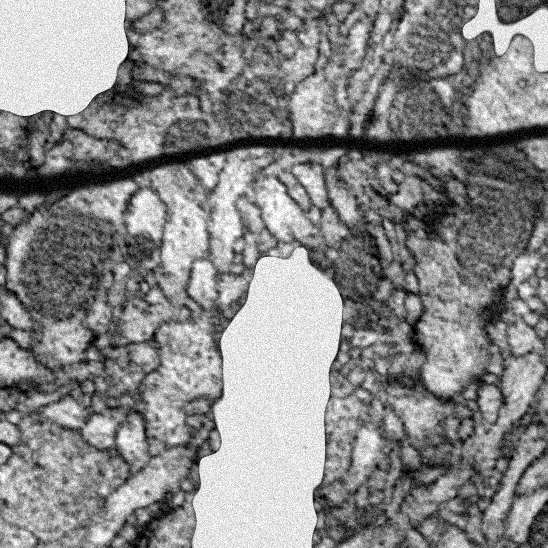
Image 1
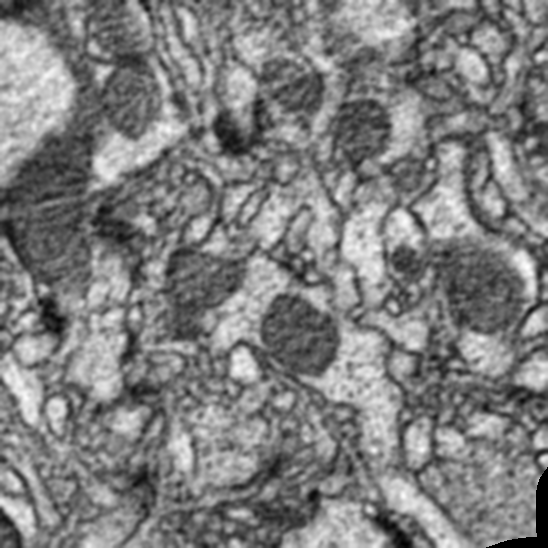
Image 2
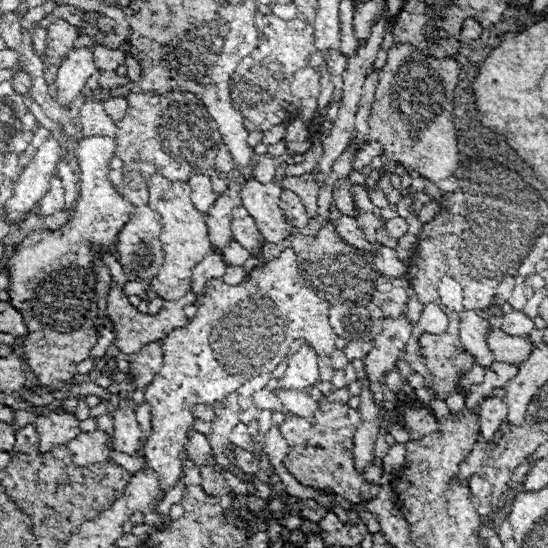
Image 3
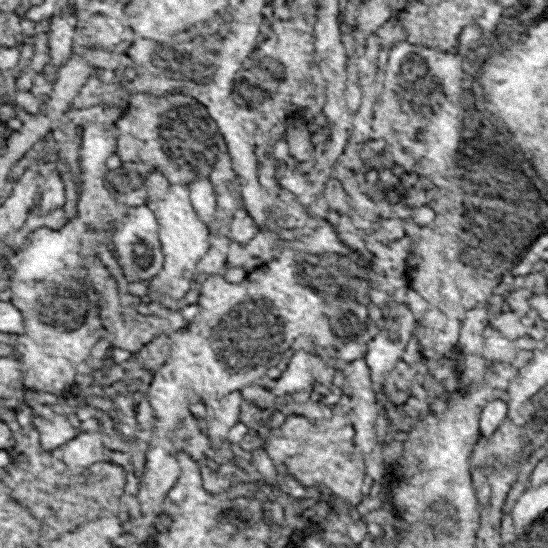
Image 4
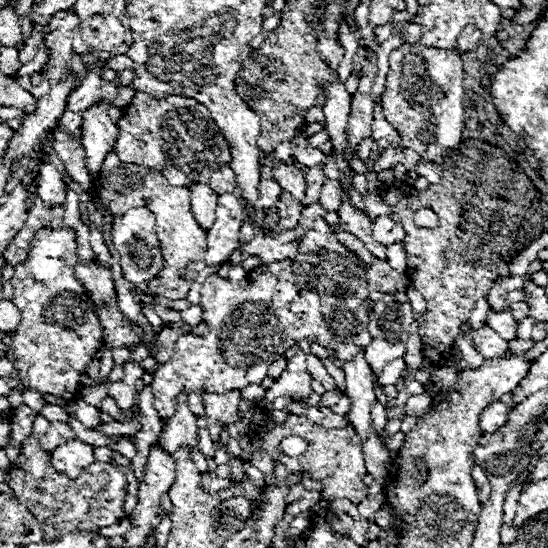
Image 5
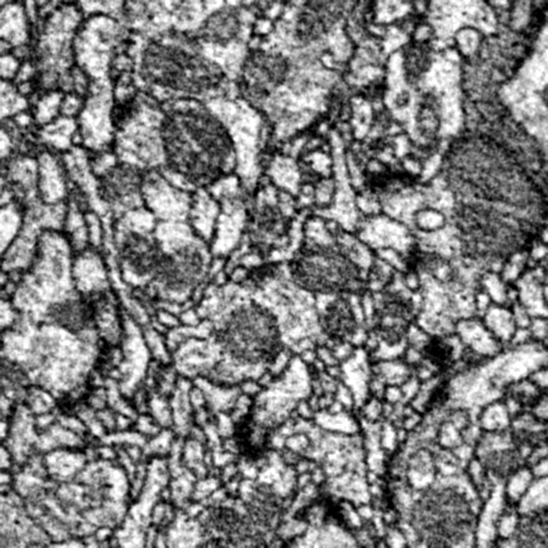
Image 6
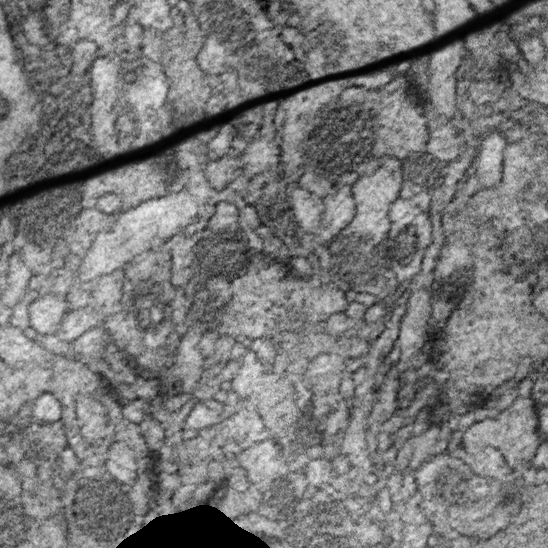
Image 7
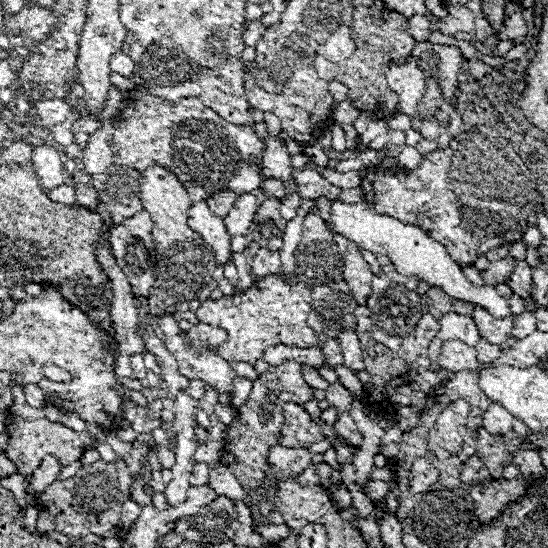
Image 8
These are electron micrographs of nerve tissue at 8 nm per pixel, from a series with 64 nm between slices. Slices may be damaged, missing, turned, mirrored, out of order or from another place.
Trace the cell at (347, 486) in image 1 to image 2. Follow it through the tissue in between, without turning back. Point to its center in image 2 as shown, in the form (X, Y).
(178, 441)

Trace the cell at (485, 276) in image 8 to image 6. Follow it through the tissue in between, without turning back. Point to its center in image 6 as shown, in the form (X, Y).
(516, 265)

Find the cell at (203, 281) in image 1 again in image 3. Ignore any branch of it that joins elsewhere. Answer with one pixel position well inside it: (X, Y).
(213, 266)

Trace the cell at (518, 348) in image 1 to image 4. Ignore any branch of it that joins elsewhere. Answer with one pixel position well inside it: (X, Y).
(498, 350)

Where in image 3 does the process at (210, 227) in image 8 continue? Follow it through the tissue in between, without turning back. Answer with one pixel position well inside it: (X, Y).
(203, 198)

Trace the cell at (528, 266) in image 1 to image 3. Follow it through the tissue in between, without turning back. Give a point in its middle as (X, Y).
(517, 300)

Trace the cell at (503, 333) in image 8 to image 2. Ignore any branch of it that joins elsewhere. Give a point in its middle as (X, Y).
(27, 321)

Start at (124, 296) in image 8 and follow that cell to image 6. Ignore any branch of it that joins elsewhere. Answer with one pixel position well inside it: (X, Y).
(137, 356)

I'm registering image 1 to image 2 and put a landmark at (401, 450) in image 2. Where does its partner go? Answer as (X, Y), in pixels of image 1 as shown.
(145, 440)

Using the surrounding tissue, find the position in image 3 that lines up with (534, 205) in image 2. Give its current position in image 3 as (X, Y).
(13, 205)

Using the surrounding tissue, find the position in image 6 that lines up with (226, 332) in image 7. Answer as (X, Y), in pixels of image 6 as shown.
(317, 340)

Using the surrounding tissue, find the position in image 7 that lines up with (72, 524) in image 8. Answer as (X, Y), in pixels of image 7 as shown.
(473, 521)

